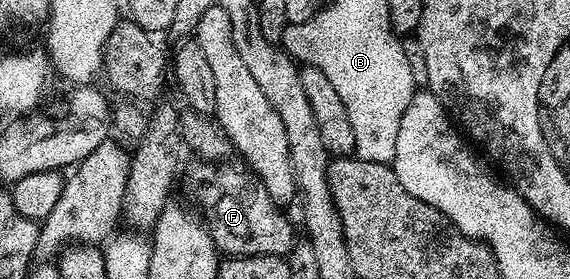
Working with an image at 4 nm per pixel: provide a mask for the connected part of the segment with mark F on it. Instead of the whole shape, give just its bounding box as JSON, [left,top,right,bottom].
[189,162,295,258]

